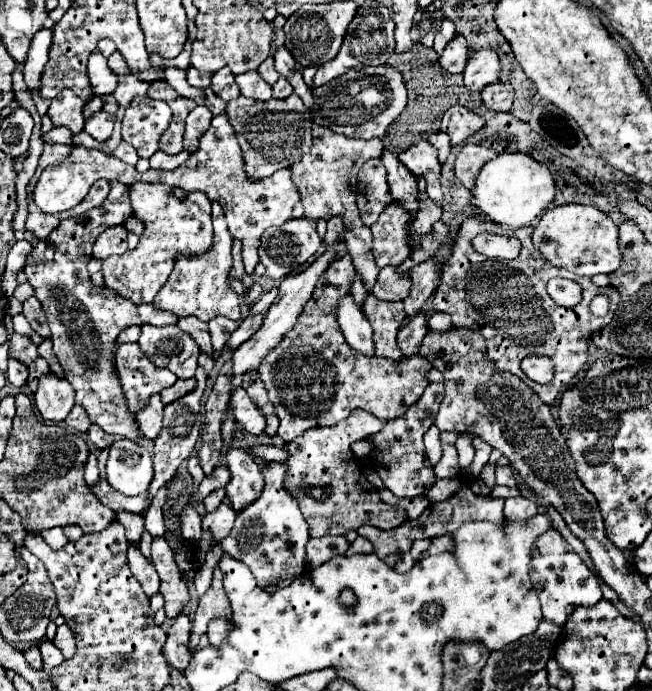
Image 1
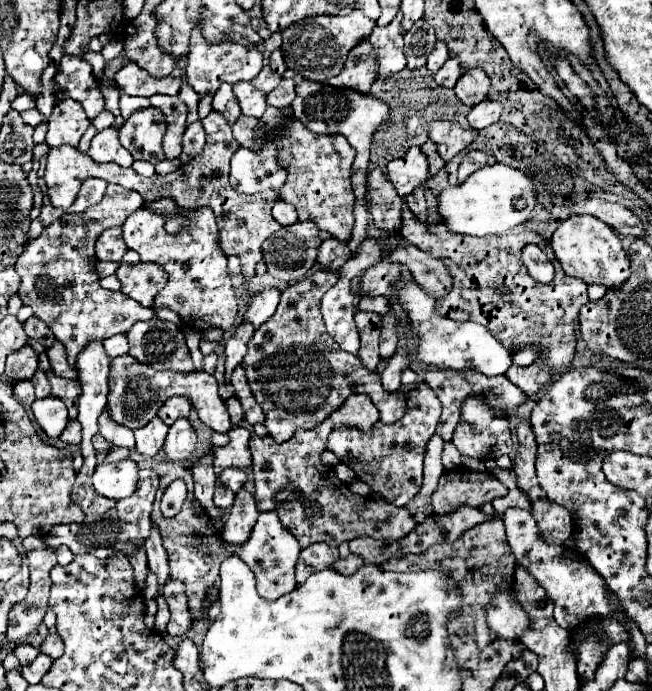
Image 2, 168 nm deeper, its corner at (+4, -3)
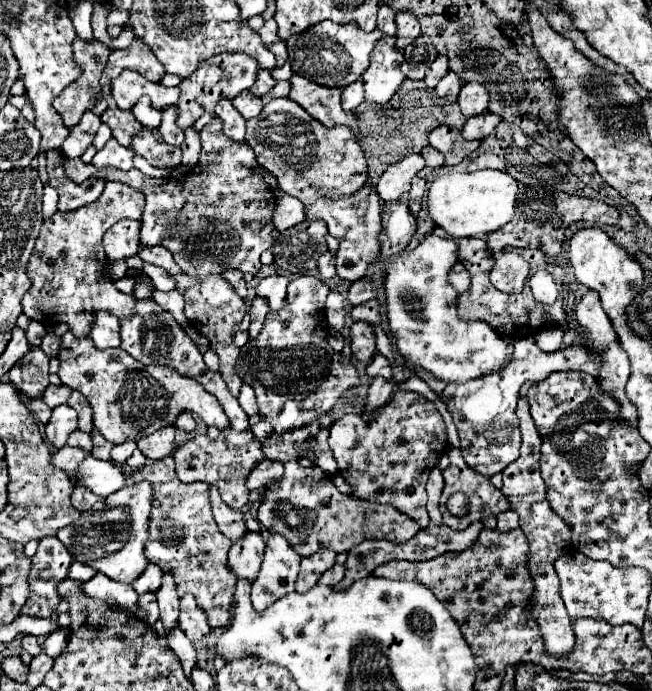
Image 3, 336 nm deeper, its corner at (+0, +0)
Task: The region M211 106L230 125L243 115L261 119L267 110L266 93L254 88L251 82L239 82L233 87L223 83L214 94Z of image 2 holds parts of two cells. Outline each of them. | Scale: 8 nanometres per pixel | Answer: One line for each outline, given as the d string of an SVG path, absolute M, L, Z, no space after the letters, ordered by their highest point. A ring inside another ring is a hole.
M239 82L233 86L234 95L241 108L241 114L261 119L267 110L266 93L254 88L251 82Z
M223 83L220 85L213 96L211 106L214 108L213 111L219 112L230 125L234 125L243 116L231 84Z

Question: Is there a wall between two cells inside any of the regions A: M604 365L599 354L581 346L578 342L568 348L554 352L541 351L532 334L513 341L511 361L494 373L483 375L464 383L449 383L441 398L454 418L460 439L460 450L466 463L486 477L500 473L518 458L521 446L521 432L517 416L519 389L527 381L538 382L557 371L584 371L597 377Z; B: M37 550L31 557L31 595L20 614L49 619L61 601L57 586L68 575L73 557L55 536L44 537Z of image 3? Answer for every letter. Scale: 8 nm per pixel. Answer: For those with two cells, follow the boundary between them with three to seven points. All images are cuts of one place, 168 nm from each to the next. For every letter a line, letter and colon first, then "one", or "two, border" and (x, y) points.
A: one
B: one

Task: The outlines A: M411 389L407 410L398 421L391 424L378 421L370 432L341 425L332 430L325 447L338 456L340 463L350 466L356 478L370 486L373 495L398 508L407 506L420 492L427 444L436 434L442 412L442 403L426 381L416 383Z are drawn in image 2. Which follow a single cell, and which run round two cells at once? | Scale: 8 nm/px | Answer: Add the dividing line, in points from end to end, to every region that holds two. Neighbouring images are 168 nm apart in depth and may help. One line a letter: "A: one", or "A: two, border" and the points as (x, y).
A: one

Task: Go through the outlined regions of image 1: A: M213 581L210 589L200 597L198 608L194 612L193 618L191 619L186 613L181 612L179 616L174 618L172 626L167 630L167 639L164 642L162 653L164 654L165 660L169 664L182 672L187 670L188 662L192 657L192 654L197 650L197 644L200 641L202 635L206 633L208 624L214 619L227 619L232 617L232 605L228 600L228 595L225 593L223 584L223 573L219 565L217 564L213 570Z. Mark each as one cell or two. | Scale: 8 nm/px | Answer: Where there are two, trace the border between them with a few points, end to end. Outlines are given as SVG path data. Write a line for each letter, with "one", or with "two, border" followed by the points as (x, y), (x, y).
A: two, border (192, 619), (187, 639), (187, 648), (192, 653)

